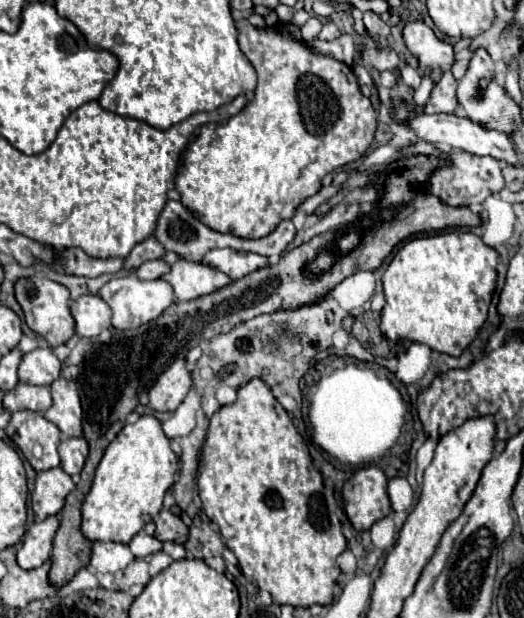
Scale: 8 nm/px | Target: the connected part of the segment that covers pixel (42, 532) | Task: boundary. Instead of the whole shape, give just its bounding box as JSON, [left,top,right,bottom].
[18,516,58,570]

